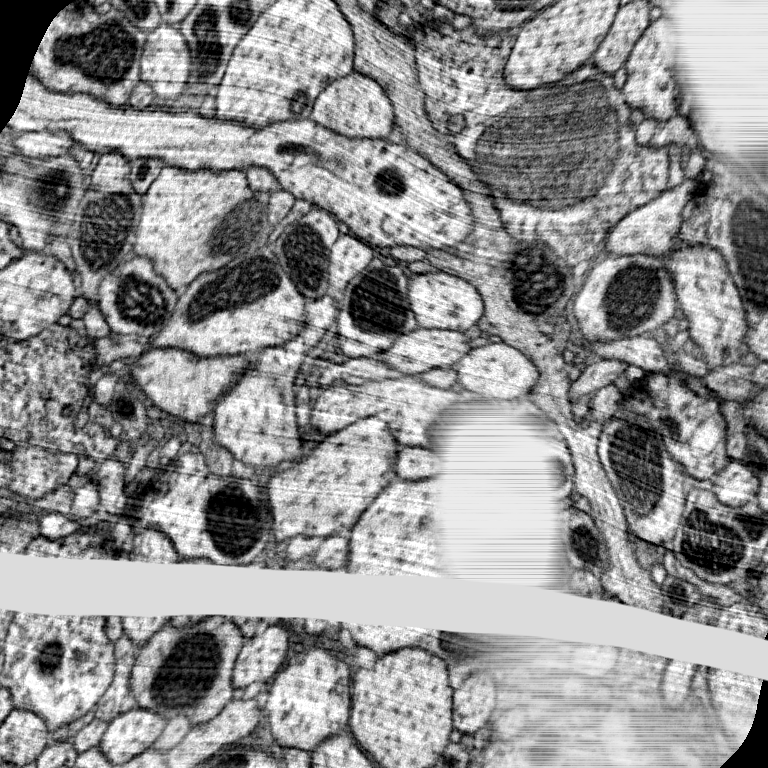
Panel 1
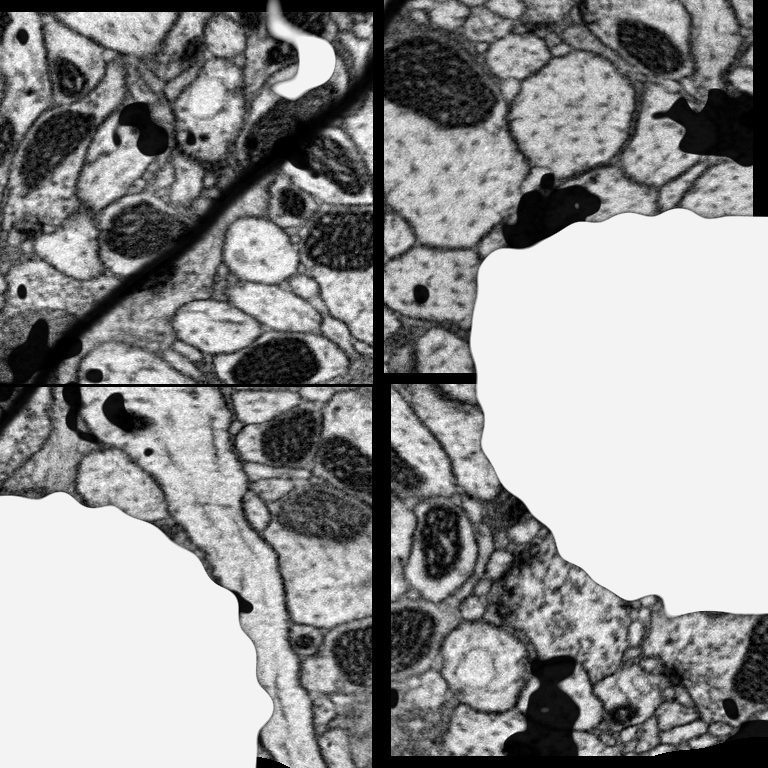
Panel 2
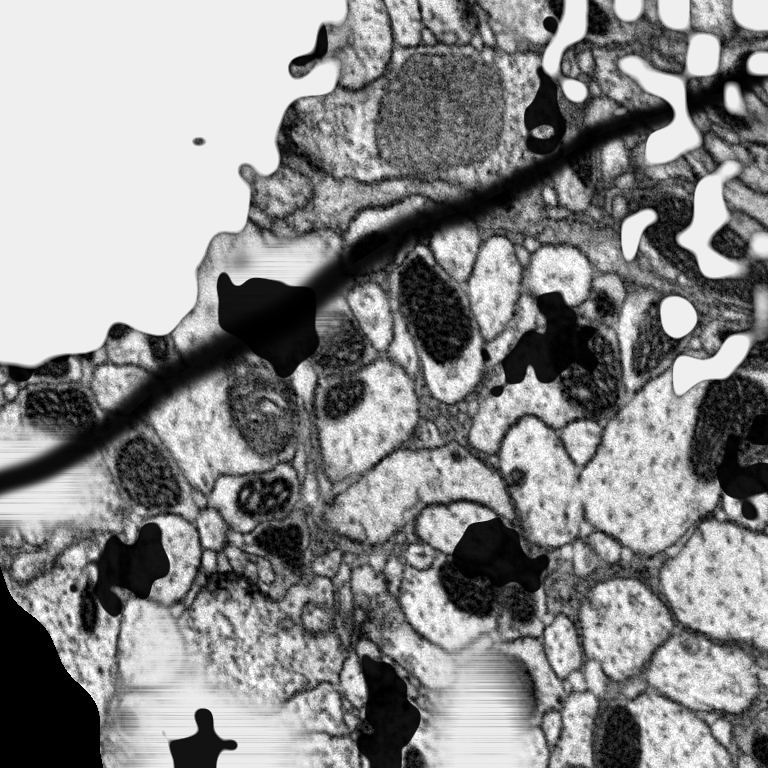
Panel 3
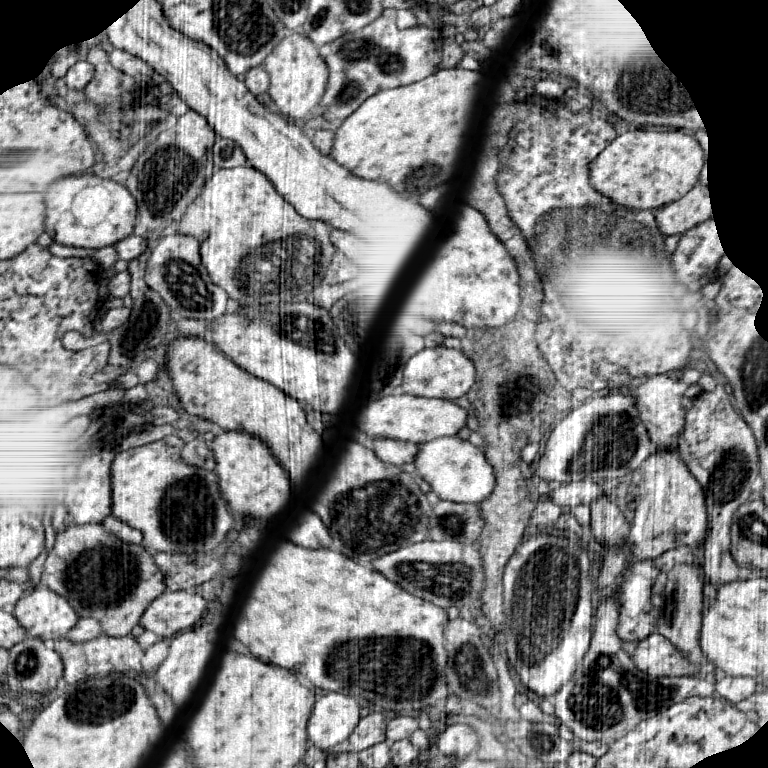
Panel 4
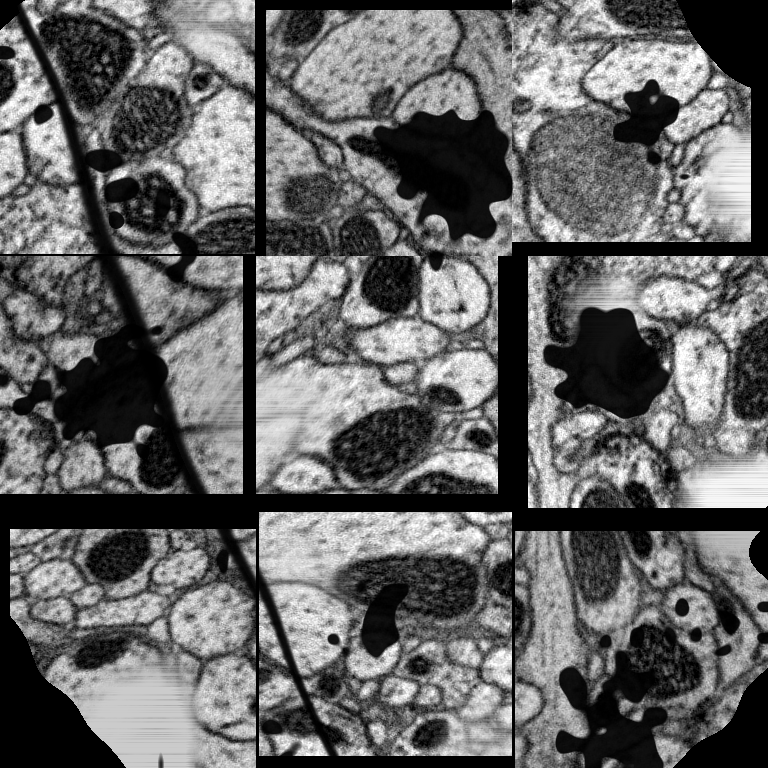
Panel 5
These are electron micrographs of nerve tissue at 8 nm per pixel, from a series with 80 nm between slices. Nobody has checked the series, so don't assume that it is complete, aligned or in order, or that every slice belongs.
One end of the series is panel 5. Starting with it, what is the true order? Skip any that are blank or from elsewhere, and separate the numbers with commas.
5, 1, 2, 4, 3

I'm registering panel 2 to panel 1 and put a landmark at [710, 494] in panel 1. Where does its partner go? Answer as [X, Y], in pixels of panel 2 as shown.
[252, 60]

